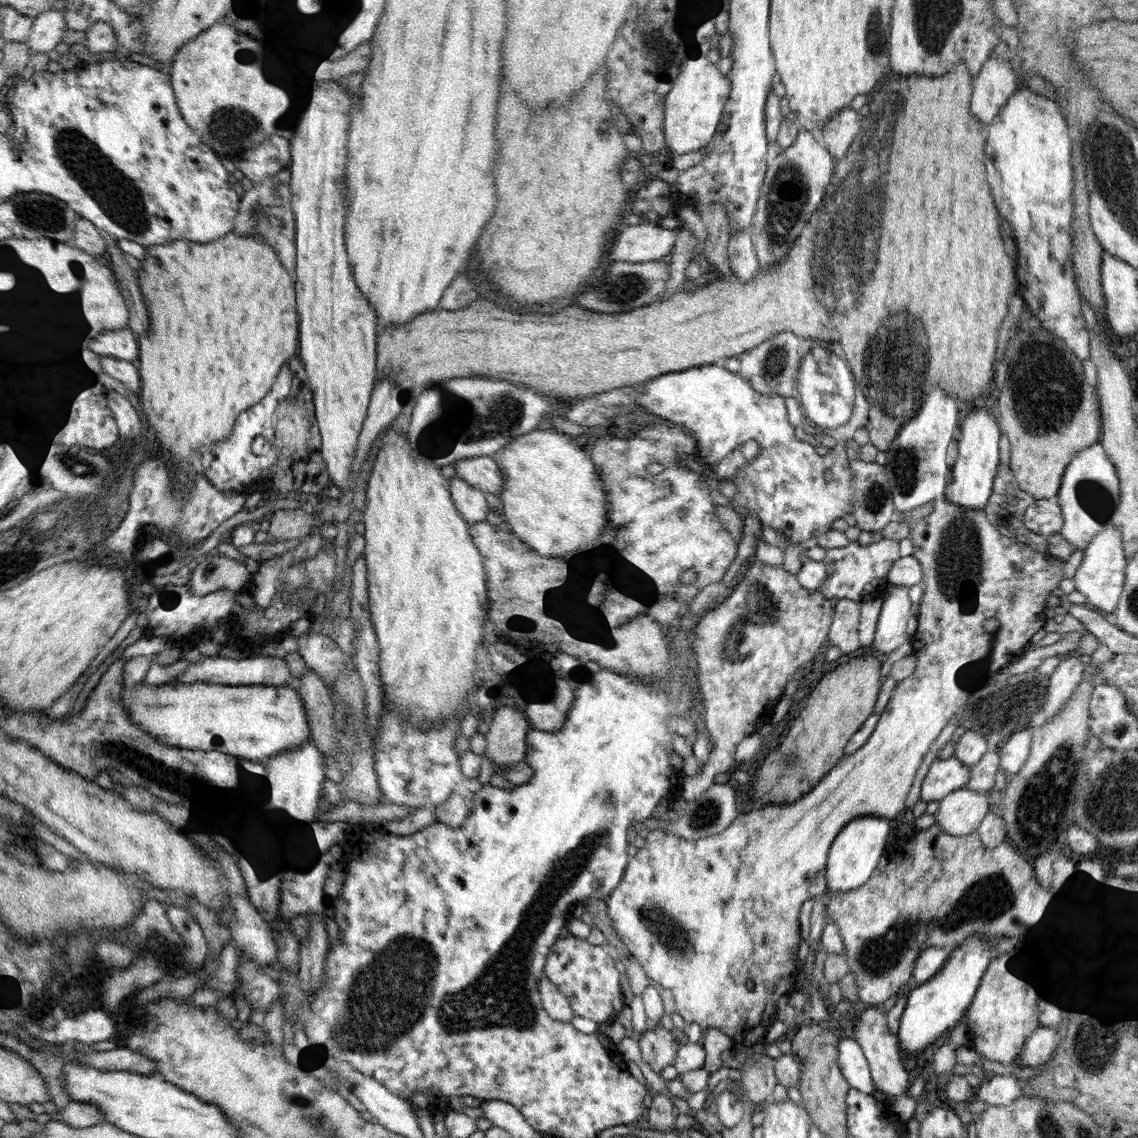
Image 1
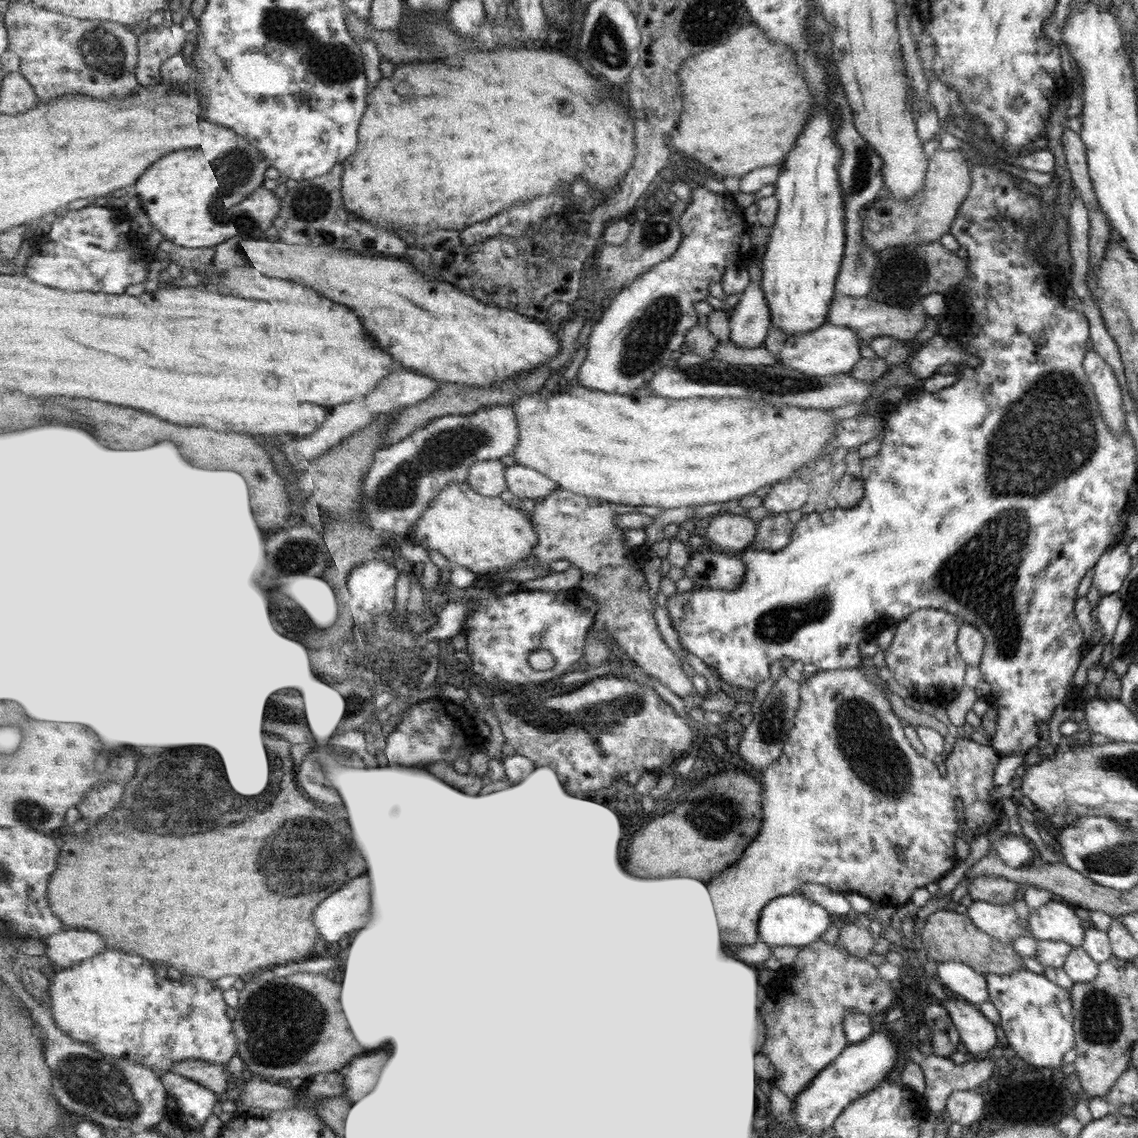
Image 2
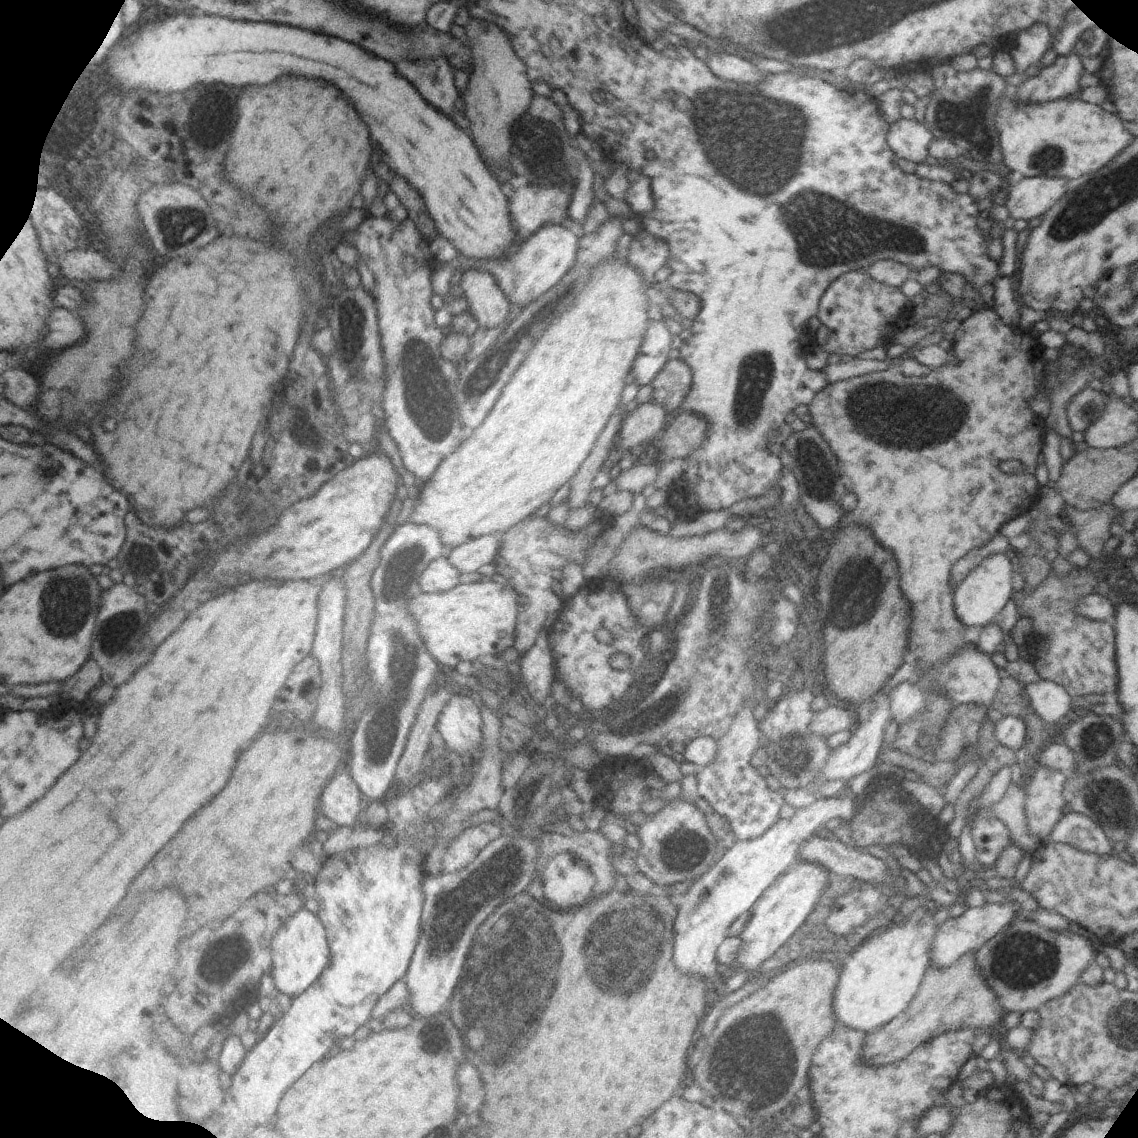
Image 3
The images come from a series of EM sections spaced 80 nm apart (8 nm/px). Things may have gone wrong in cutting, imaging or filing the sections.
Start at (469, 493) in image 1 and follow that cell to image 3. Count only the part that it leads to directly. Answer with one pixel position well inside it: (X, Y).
(480, 551)

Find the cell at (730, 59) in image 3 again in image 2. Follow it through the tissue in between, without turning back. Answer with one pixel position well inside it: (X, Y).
(1101, 377)

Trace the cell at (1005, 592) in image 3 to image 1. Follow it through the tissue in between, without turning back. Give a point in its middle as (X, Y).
(856, 853)

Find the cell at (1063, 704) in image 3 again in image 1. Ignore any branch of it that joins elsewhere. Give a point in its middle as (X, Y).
(961, 812)

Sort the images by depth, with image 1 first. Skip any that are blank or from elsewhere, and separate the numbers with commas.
1, 2, 3

